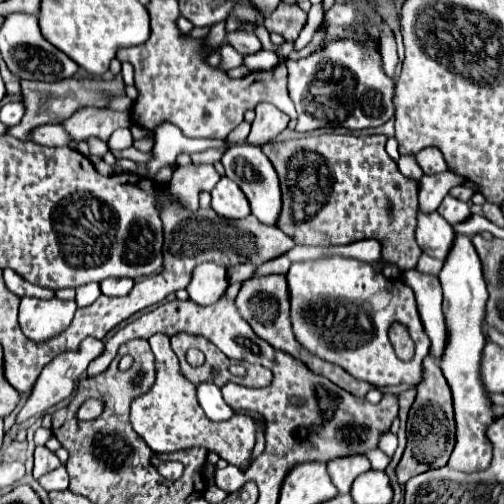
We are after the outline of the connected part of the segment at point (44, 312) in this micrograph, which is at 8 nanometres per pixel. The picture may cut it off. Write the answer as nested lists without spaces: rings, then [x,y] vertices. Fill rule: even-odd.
[[[22,298],[20,302],[20,328],[26,338],[34,342],[46,342],[64,332],[76,312],[74,300],[38,300]]]

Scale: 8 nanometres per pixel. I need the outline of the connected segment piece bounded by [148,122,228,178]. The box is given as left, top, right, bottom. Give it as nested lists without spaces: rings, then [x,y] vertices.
[[[160,124],[154,130],[154,158],[148,162],[148,170],[150,170],[150,178],[154,178],[156,170],[160,170],[162,166],[168,166],[174,162],[174,158],[180,152],[192,154],[192,152],[202,152],[208,148],[228,148],[226,140],[212,140],[212,138],[202,138],[202,140],[194,140],[194,138],[186,138],[174,124]]]

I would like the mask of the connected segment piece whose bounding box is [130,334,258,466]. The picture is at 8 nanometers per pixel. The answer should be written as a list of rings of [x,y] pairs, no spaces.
[[[154,334],[148,342],[156,360],[156,380],[146,394],[132,400],[132,428],[156,454],[184,450],[190,446],[204,446],[206,450],[220,454],[220,458],[228,460],[228,464],[246,466],[248,456],[256,444],[256,420],[246,414],[236,414],[228,422],[210,422],[204,410],[198,406],[194,394],[196,388],[180,372],[180,362],[170,348],[170,338],[166,334]]]

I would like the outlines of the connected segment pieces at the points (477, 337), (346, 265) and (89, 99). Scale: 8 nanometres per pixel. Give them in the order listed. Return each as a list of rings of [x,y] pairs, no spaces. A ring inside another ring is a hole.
[[[456,234],[454,246],[444,262],[444,268],[438,274],[444,292],[444,318],[448,340],[444,346],[444,354],[440,358],[440,368],[448,380],[454,398],[456,412],[456,446],[448,460],[448,466],[460,472],[480,472],[490,466],[494,448],[488,442],[486,430],[496,420],[494,404],[490,400],[490,392],[482,382],[482,352],[486,346],[486,302],[488,288],[482,276],[480,258],[470,242],[470,238]]]
[[[340,256],[294,262],[286,280],[290,286],[294,334],[306,350],[342,366],[348,374],[362,378],[372,386],[414,386],[420,382],[422,360],[430,352],[430,340],[418,316],[414,292],[406,282],[390,280],[384,274],[374,272],[366,262]],[[318,308],[324,308],[326,314],[316,316]],[[396,320],[408,326],[416,344],[416,354],[408,362],[394,356],[394,348],[388,340],[388,328]]]
[[[68,78],[60,82],[30,82],[22,80],[22,96],[26,114],[22,122],[14,128],[8,128],[8,134],[12,134],[18,140],[28,140],[28,132],[40,124],[60,124],[64,118],[68,118],[74,110],[84,106],[106,106],[106,94],[124,94],[122,78],[114,78],[112,82],[102,82],[98,78]]]

